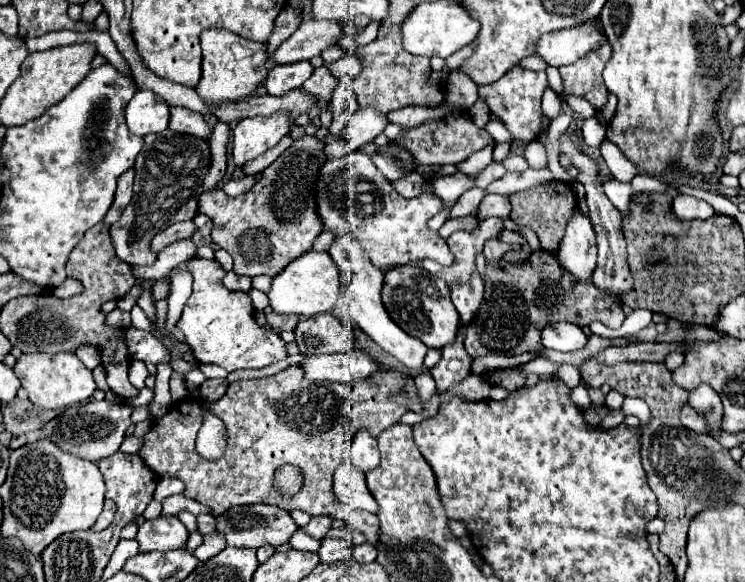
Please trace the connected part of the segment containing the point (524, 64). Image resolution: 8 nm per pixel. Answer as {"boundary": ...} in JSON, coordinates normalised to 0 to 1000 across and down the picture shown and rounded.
{"boundary":[[[722,96],[706,98],[701,101],[701,105],[695,112],[703,119],[711,119],[715,122],[730,122],[736,113],[736,110]]]}

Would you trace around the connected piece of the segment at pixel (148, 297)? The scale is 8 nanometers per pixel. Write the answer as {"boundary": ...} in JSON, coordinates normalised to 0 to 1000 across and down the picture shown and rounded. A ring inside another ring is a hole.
{"boundary":[[[203,497],[192,500],[184,522],[196,538],[197,545],[208,557],[209,555],[209,531],[204,512]]]}

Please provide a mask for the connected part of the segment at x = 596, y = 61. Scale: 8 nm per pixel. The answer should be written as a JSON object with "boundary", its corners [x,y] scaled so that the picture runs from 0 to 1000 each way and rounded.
{"boundary":[[[813,74],[797,91],[784,95],[779,105],[752,115],[754,146],[760,163],[784,167],[795,177],[797,187],[808,187],[813,177],[813,153],[808,146],[808,119],[821,91],[821,81]]]}

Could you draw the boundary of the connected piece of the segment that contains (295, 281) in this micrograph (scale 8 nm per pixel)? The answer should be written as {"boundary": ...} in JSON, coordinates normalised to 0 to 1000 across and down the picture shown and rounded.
{"boundary":[[[416,431],[413,438],[408,435],[408,442],[400,442],[397,448],[392,448],[387,462],[381,462],[376,473],[368,476],[360,510],[368,538],[400,538],[405,545],[419,545],[448,531],[459,500],[462,500],[462,490],[456,483],[456,462],[451,462],[451,452],[446,452],[446,442],[440,435]]]}

